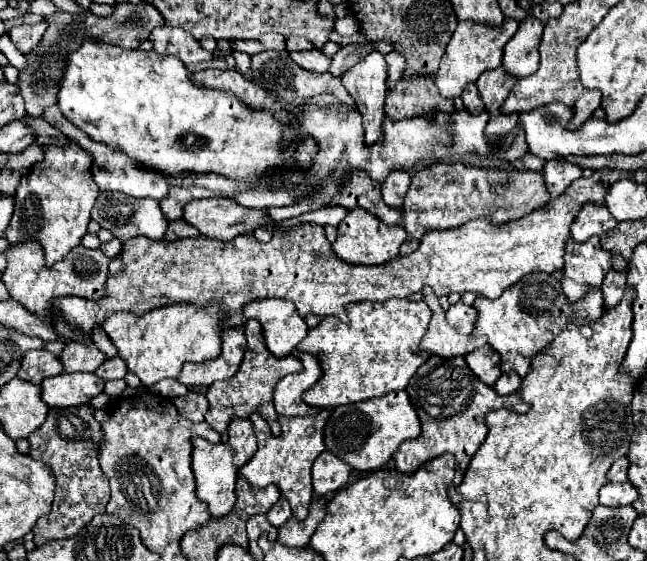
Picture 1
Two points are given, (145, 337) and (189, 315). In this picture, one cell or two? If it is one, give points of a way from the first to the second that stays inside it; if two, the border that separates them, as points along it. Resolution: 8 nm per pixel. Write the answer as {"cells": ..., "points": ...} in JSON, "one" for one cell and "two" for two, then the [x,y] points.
{"cells":"one","points":[[168,328]]}

